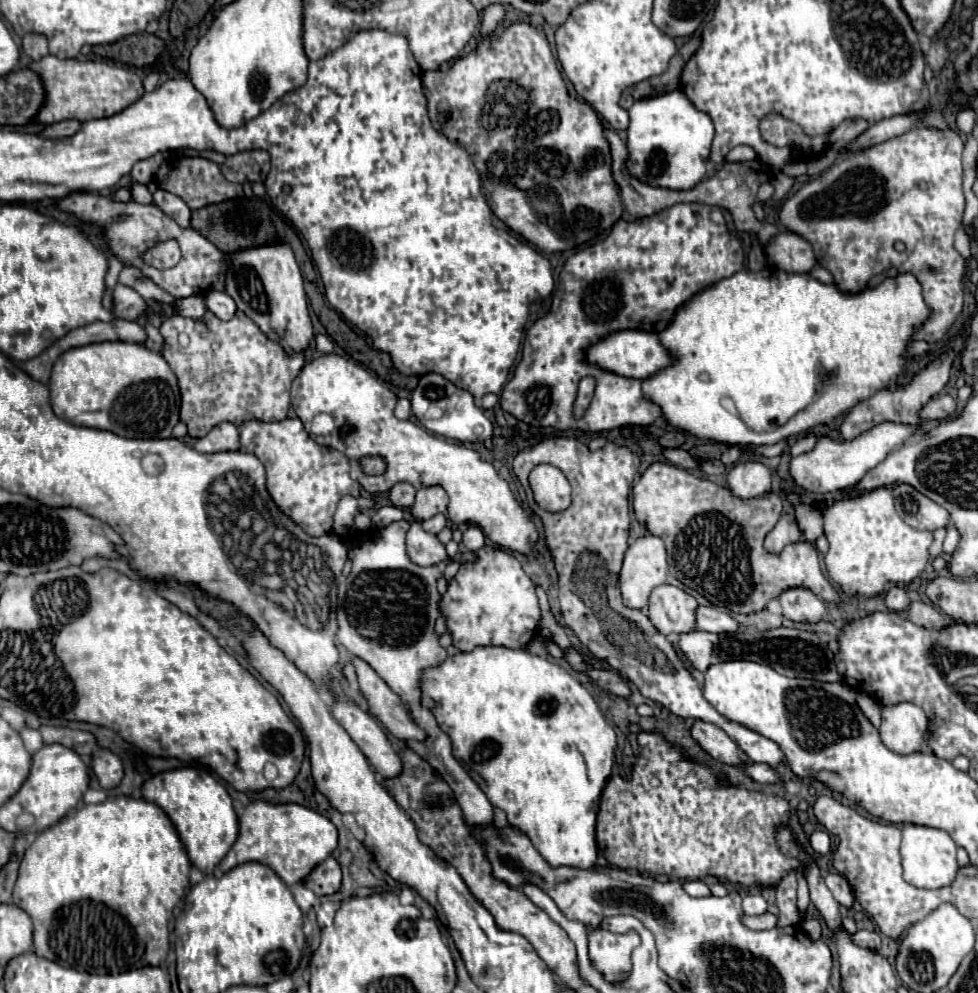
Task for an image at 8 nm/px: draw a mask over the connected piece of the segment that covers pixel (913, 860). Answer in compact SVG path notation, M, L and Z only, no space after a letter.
M903 825L903 841L901 841L903 879L921 889L939 889L951 885L959 869L955 851L957 845L945 831L921 827L921 825Z

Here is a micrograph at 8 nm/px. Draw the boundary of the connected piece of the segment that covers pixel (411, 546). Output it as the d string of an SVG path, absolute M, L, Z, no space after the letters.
M417 521L411 523L407 533L407 553L417 565L437 565L441 561L451 561L447 559L445 545L439 543L435 535L427 535L427 531L423 531L421 523Z

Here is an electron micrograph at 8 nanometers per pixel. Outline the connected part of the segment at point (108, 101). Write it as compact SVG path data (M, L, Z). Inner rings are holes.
M47 55L29 65L35 71L45 87L45 101L37 113L37 121L43 125L51 125L63 119L91 121L111 117L131 103L135 103L143 95L143 81L131 69L115 67L105 61L91 59L59 59L55 55Z

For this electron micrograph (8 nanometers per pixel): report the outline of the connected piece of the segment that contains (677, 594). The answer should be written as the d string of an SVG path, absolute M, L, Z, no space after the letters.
M659 585L649 599L647 617L663 635L695 631L697 601L675 585Z

